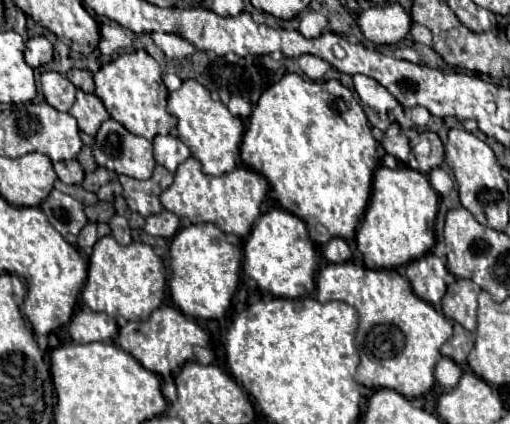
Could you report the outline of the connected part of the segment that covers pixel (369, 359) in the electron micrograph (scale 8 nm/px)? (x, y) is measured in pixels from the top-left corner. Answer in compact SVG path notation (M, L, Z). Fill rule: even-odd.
M328 263L318 273L316 297L320 303L344 301L356 307L360 315L356 331L356 347L360 351L356 381L360 385L370 389L388 387L408 399L420 397L432 389L434 367L442 357L440 347L452 337L452 321L414 295L410 281L396 269L368 269L354 263Z

